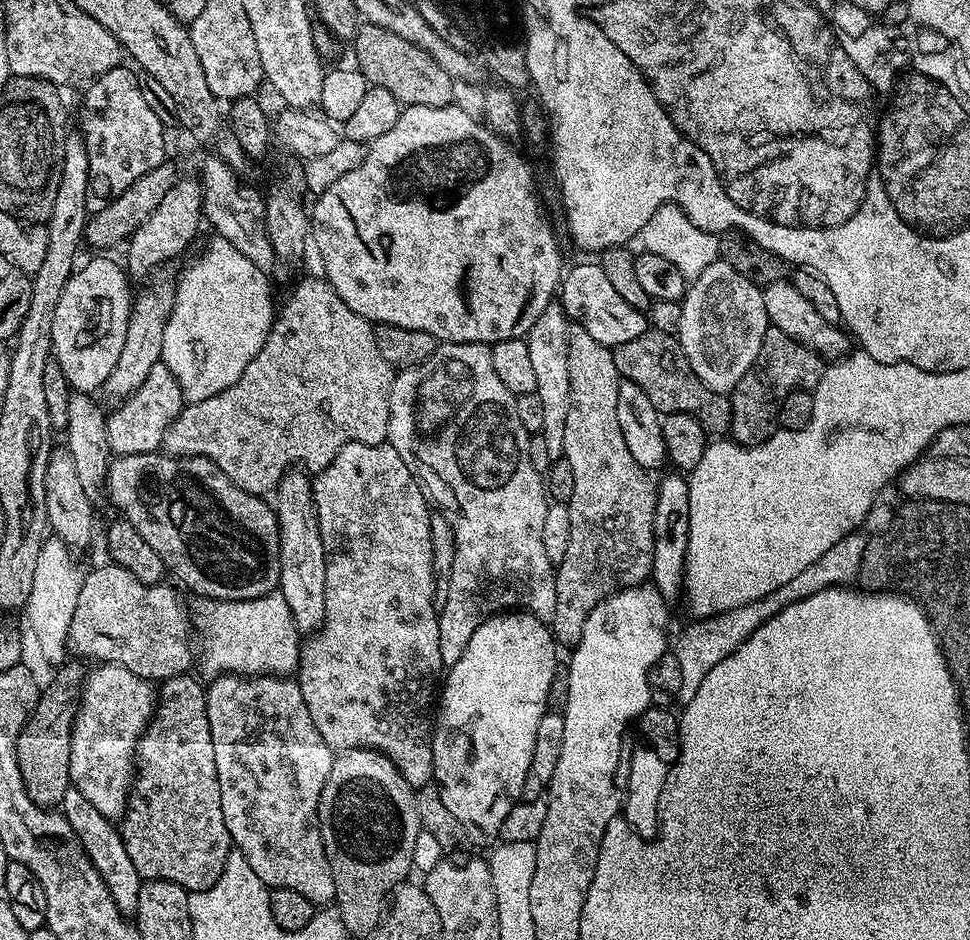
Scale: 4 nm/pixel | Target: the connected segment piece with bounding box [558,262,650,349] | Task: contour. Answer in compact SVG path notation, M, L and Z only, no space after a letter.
M599 263L576 264L563 273L558 289L558 301L569 321L580 324L594 338L594 342L602 342L608 348L617 348L622 342L637 340L643 332L649 331L650 321L643 311L618 295L618 290L602 274Z

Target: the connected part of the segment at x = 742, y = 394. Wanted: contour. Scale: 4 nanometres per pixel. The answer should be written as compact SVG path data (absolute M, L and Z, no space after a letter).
M769 326L766 338L762 338L762 350L758 350L758 358L742 374L739 382L732 387L731 439L738 444L761 444L766 442L777 431L776 412L786 398L786 394L811 390L818 386L826 367L826 361L814 350L802 346L790 334L782 334L782 330Z

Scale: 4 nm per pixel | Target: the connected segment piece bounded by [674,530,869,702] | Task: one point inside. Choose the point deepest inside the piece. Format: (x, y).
(701, 645)

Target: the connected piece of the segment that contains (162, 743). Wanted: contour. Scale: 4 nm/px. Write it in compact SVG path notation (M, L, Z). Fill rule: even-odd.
M192 674L171 676L159 685L152 723L136 744L134 787L118 827L126 854L130 854L130 862L134 862L134 870L138 870L141 881L174 882L187 888L189 893L214 886L226 866L226 858L234 851L222 818L222 794L218 786L218 770L214 766L214 738L206 714L206 688Z

